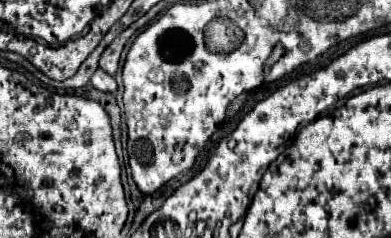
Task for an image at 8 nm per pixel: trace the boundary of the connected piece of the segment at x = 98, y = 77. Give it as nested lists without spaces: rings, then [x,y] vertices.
[[[97,69],[91,77],[91,85],[99,91],[105,91],[105,93],[115,93],[117,91],[117,83],[111,75],[107,75],[103,69]]]

